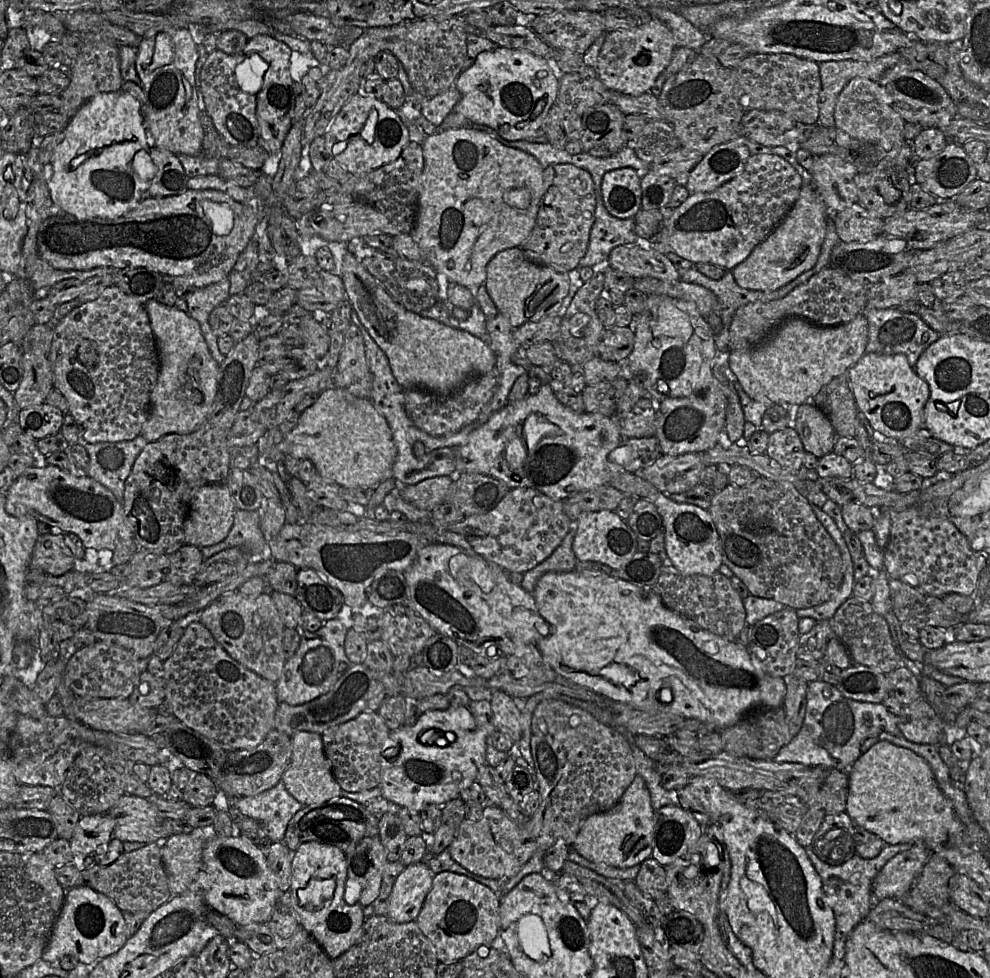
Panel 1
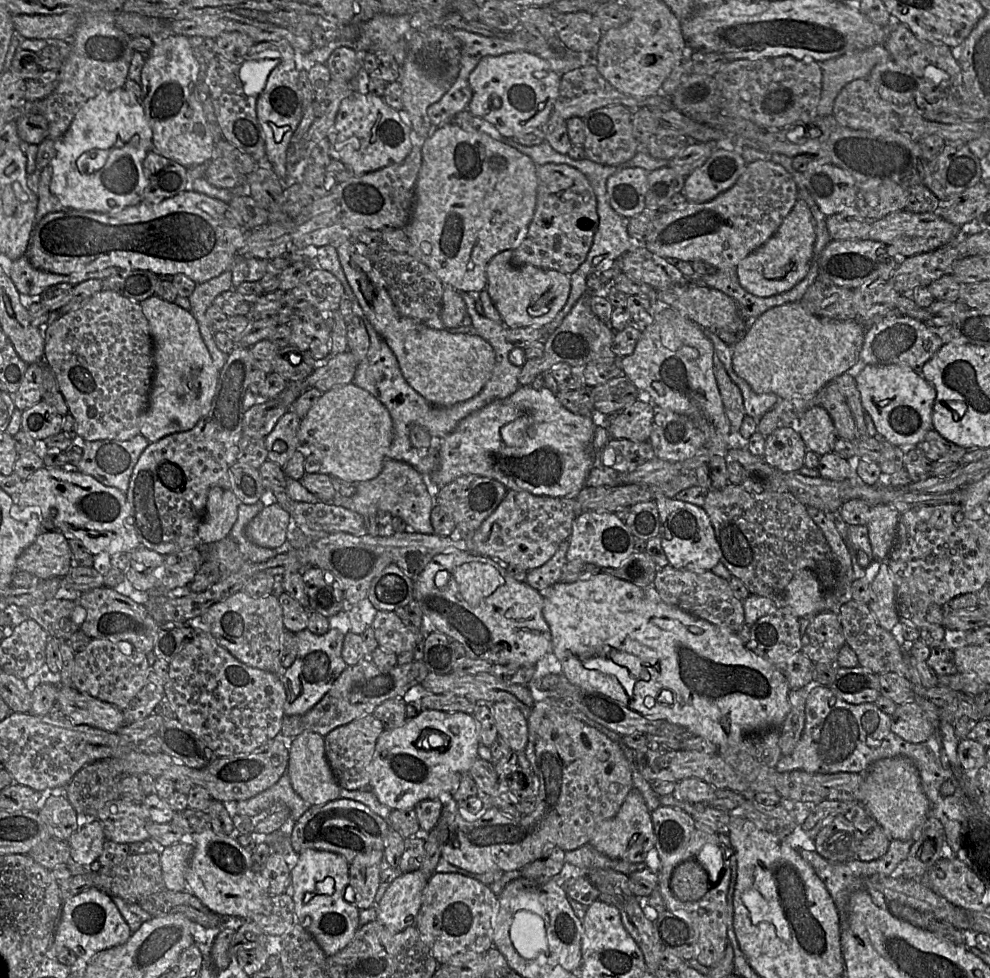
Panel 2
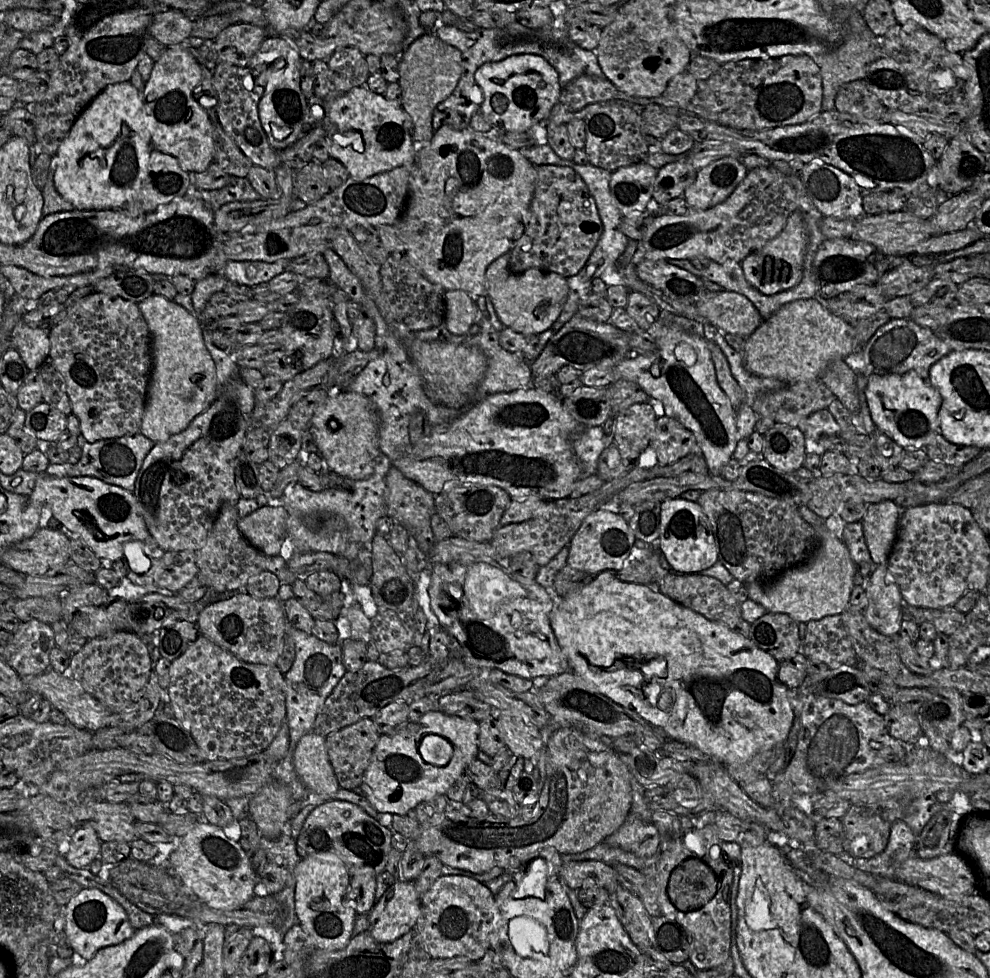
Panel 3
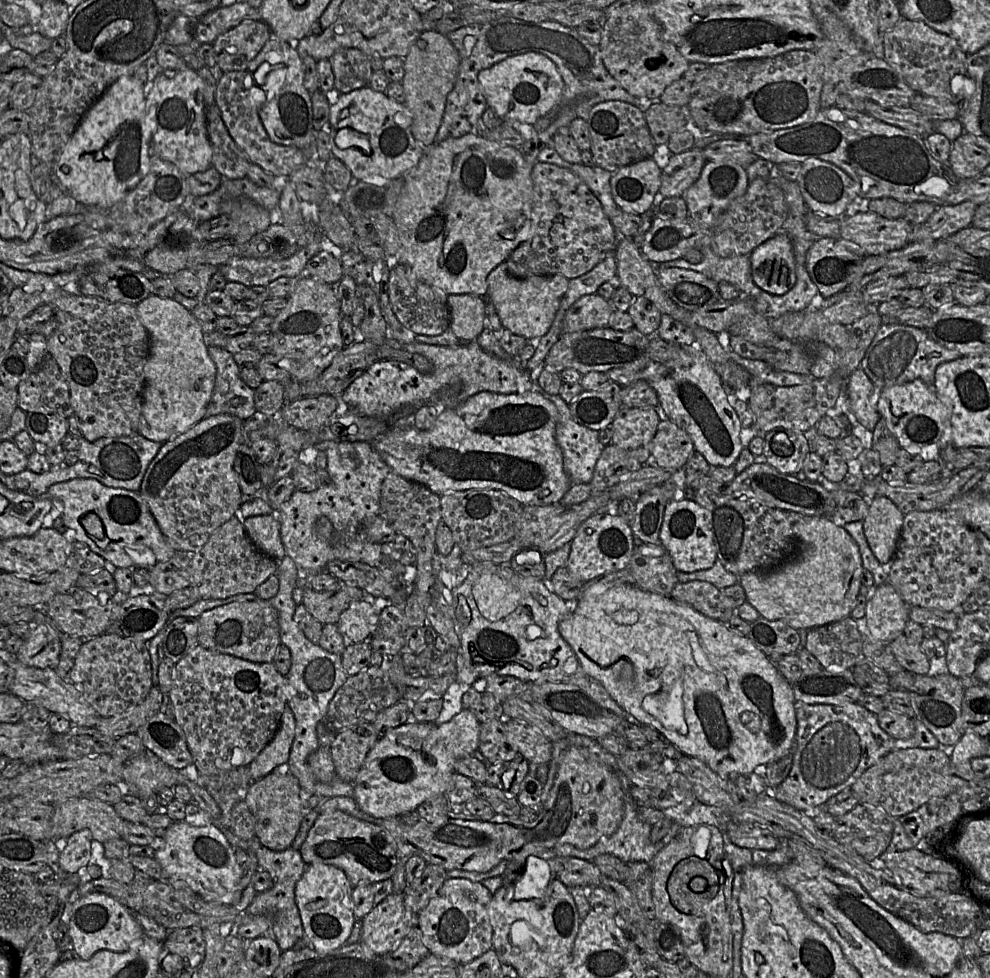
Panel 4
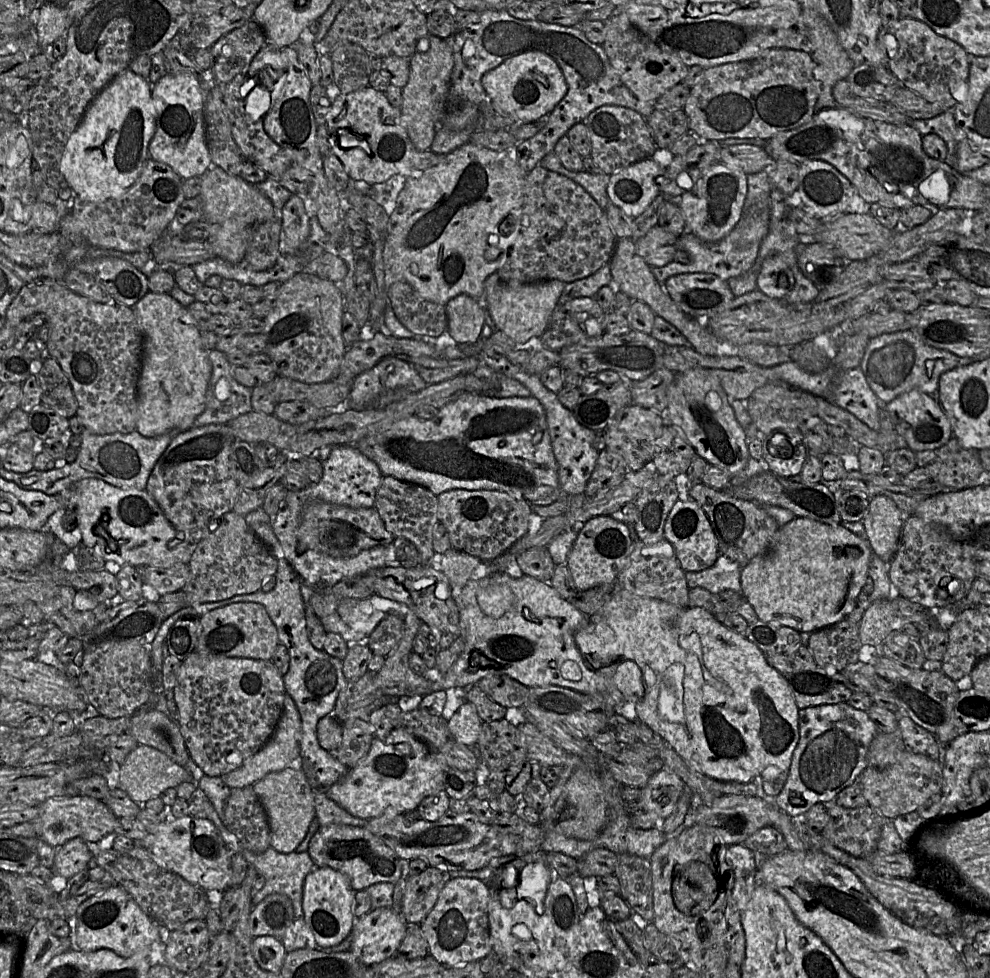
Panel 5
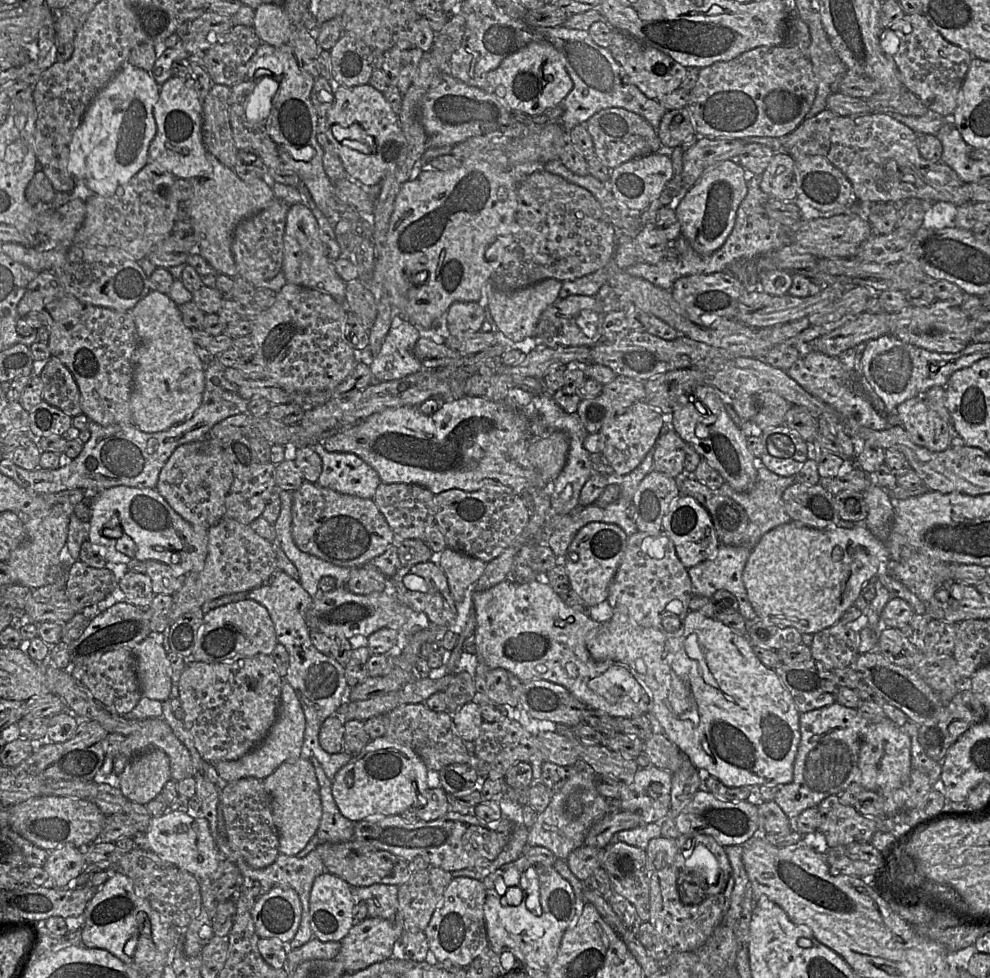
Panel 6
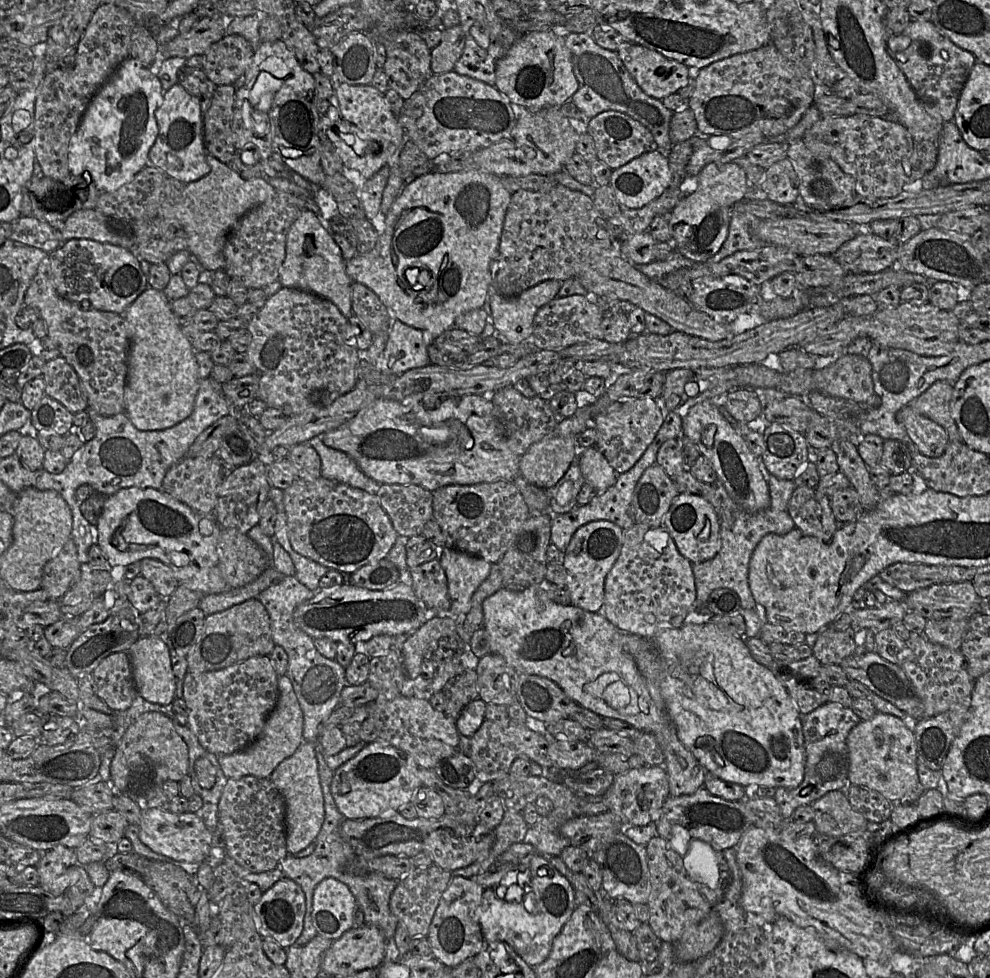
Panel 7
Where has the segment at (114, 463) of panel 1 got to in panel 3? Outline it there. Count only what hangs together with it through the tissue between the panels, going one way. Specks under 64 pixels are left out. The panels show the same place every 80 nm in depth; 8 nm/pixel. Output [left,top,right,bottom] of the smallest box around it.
[46,433,155,492]

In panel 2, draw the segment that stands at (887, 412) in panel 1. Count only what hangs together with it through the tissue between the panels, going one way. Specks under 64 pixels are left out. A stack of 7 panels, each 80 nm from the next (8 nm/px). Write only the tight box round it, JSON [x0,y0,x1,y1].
[855,365,936,449]

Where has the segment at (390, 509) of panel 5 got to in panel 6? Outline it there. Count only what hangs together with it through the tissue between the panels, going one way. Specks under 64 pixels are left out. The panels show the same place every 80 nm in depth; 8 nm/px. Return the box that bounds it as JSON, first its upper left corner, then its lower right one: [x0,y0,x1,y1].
[374,483,435,542]

